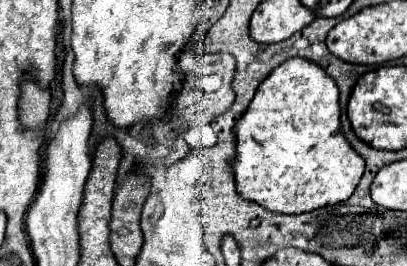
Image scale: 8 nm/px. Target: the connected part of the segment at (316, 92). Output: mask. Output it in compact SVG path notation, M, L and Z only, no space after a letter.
M289 58L277 66L257 88L247 112L235 126L237 158L231 162L235 170L237 192L277 214L303 214L329 204L345 202L357 188L365 160L353 150L341 130L339 88L335 80L315 62L305 58Z

